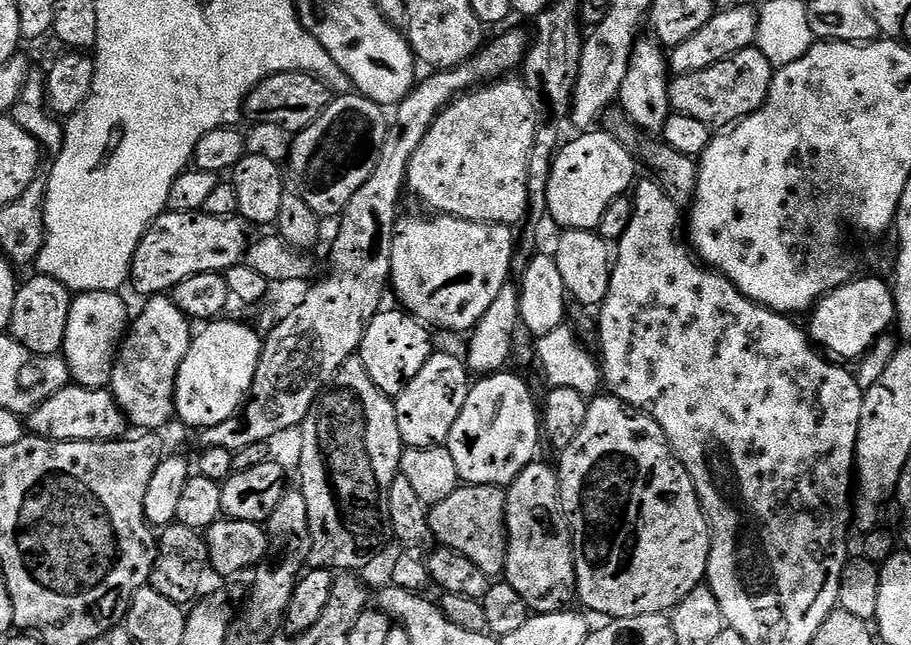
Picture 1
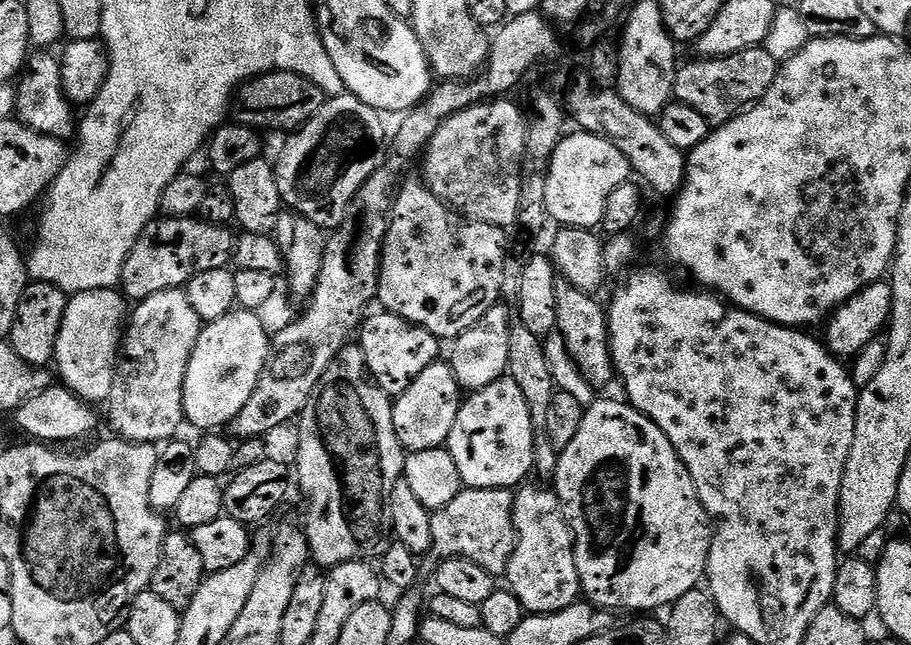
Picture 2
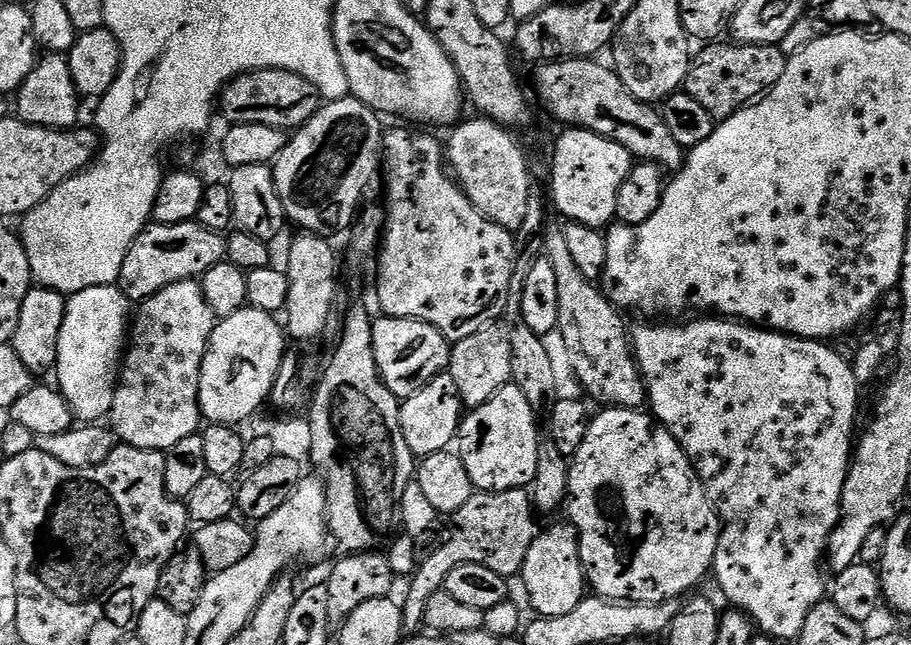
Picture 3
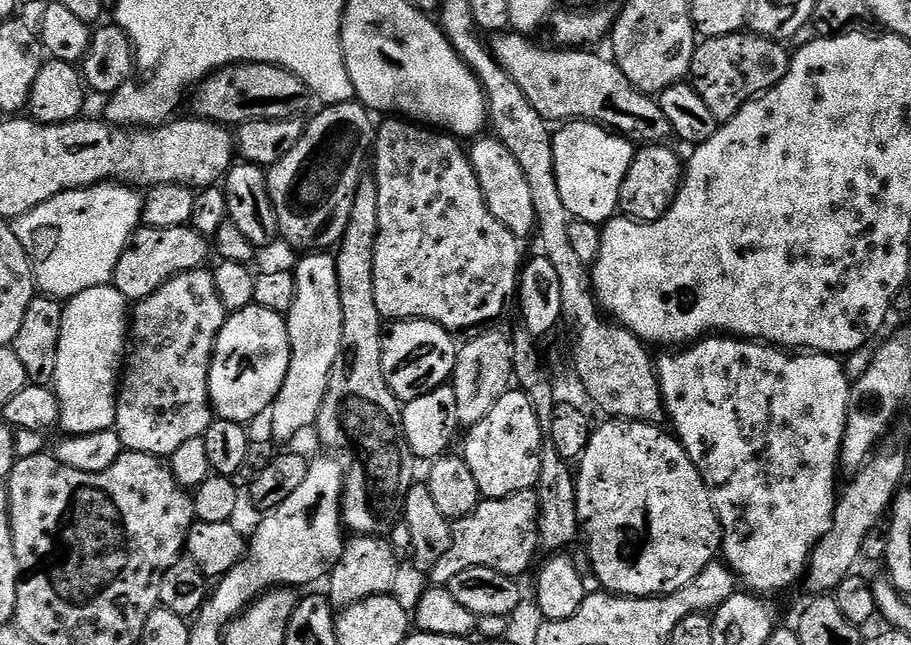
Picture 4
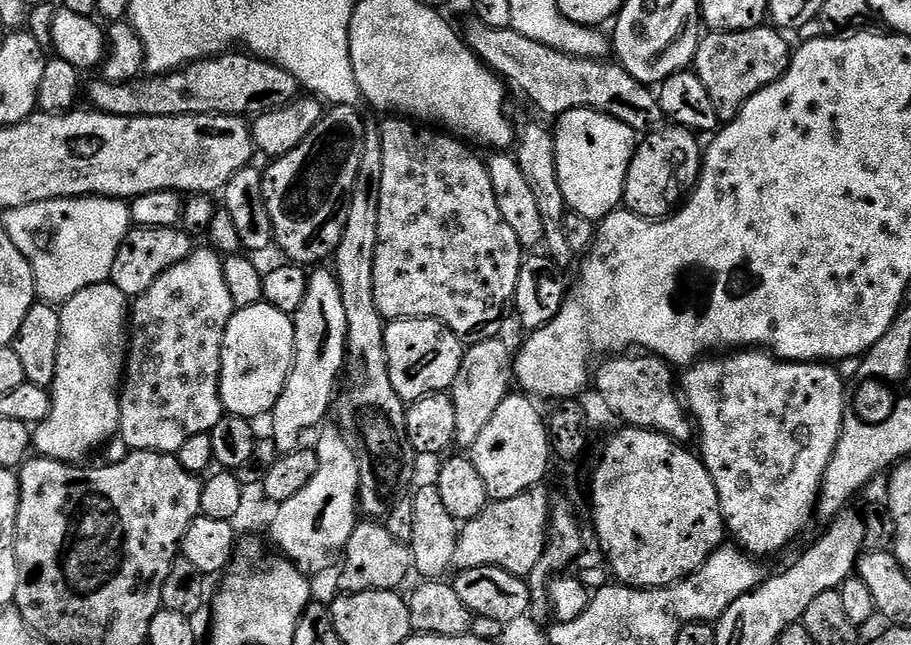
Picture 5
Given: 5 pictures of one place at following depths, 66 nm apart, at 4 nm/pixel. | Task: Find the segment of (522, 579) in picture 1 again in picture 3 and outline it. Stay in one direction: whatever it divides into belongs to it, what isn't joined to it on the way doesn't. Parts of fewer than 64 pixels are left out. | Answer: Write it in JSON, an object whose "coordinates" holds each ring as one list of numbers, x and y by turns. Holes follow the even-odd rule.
{"coordinates":[[571,523,552,524,541,531,526,554,524,565,520,567,520,575,526,580,527,593,537,617,561,616,570,614,574,606,584,601,586,595,586,577,582,558,580,557,580,541,576,538,576,529]]}

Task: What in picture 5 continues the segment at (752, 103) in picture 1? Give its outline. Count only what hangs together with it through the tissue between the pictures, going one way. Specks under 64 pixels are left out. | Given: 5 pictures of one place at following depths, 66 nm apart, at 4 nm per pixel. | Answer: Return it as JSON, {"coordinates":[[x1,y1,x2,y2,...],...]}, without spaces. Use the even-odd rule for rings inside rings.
{"coordinates":[[761,26,754,30,738,30,737,32,709,31,701,35,694,61,694,71,698,78,702,78,702,86,706,86,706,91,710,94,710,102,714,102,717,121,727,122,735,118,746,106,746,102,754,98,754,94,766,90,766,86,778,82,778,78,786,74,792,61,794,48,793,45,788,45,788,40,784,36,787,35,783,31,772,26]]}

